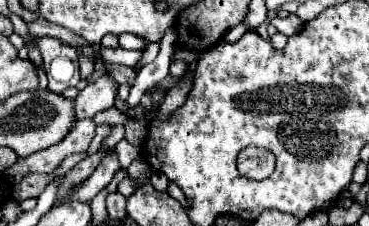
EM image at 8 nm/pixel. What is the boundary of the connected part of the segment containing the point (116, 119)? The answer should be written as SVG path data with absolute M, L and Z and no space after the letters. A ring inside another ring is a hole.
M111 107L111 109L107 109L107 111L101 111L101 113L97 113L97 115L93 117L93 121L95 121L97 125L101 125L101 123L119 125L119 123L127 123L127 119L129 119L129 115L125 115L125 113L119 111L117 107Z

